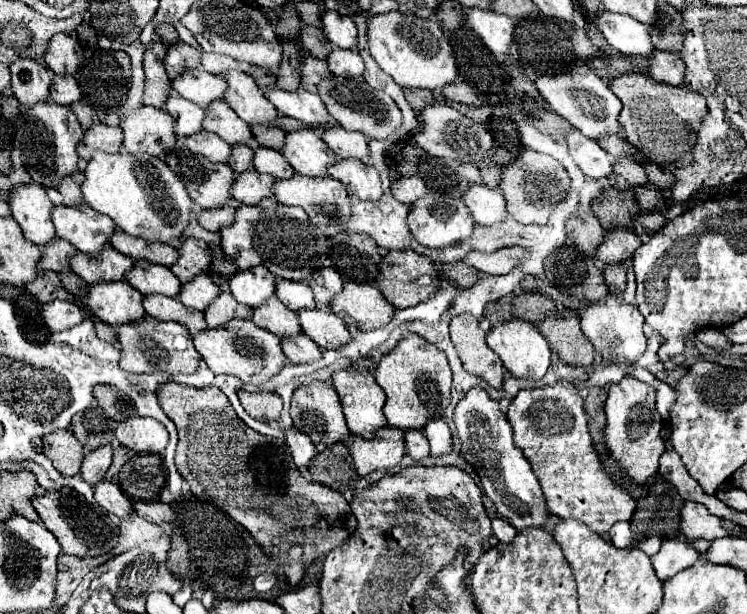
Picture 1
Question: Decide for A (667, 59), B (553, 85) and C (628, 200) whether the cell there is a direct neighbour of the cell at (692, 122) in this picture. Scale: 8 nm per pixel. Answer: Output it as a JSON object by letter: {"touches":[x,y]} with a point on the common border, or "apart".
{"A":{"touches":[663,81]},"B":{"touches":[621,104]},"C":"apart"}

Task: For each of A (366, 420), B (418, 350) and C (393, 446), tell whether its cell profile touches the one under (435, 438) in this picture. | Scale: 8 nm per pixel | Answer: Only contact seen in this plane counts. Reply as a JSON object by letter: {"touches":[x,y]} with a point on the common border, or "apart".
{"A":"apart","B":{"touches":[432,417]},"C":"apart"}

